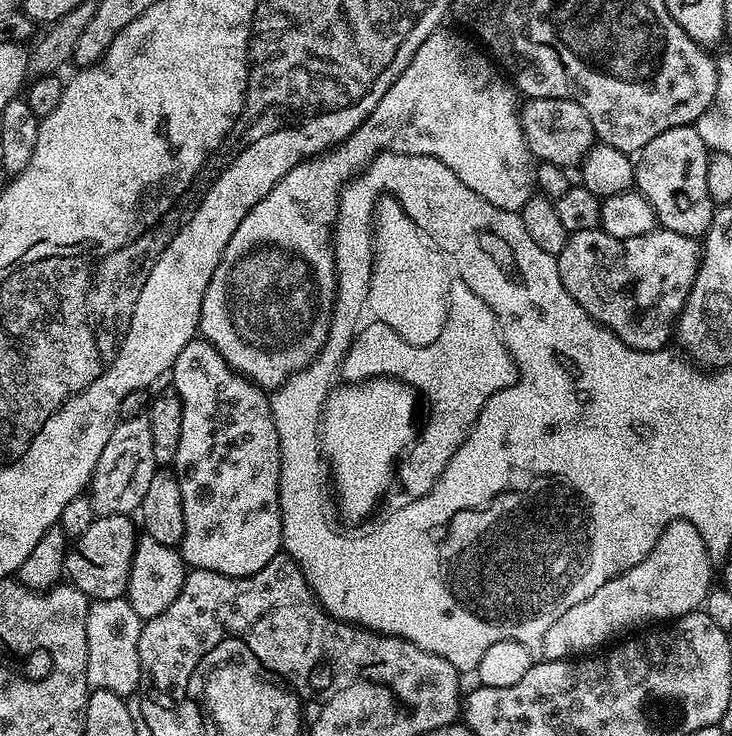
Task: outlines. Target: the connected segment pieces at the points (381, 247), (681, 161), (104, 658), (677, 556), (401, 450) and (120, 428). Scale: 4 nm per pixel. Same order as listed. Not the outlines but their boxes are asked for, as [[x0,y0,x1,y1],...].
[[358,195,453,348],[634,124,714,238],[86,598,142,697],[538,520,714,660],[320,378,418,519],[90,415,157,516]]

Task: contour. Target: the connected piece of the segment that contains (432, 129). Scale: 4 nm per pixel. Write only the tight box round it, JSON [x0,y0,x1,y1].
[198,31,536,390]

